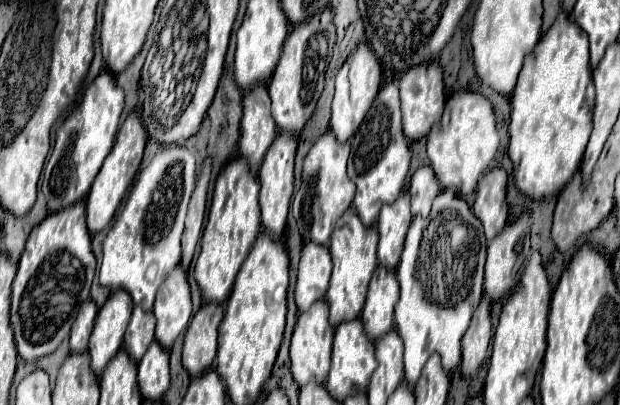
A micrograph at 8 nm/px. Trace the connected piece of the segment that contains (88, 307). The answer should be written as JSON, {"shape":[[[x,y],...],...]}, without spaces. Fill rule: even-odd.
{"shape":[[[89,299],[85,303],[81,303],[79,313],[71,325],[71,335],[69,335],[69,345],[71,345],[71,353],[79,353],[79,351],[87,351],[87,341],[89,335],[93,331],[93,321],[97,315],[97,305]]]}

